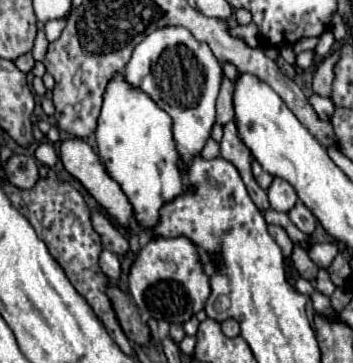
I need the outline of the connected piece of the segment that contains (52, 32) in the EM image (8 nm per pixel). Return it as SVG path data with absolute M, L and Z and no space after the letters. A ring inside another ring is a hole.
M62 17L62 21L48 21L48 23L46 23L44 31L46 31L48 41L56 41L56 39L60 37L60 33L62 33L66 21L68 21L68 17Z

